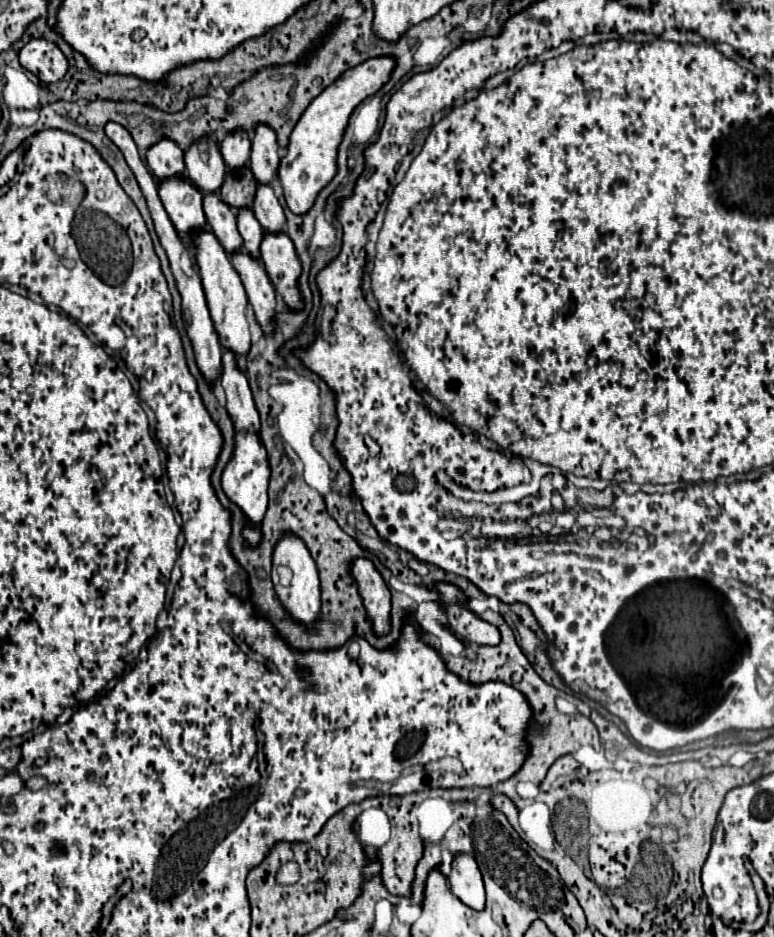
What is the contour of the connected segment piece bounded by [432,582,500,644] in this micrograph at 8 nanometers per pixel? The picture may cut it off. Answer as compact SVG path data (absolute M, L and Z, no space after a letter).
M438 582L432 586L438 594L438 606L448 618L450 630L464 638L468 644L500 644L500 632L496 626L480 620L474 612L464 604L464 592L446 582Z

